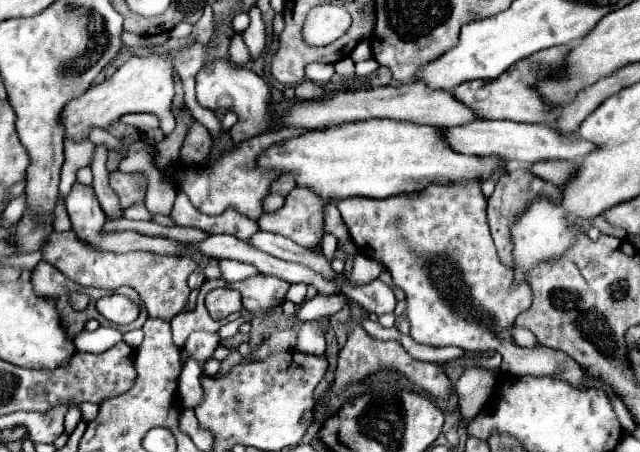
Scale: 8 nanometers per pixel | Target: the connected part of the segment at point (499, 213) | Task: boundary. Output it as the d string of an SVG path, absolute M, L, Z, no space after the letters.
M514 169L514 171L508 171L504 173L498 183L496 183L496 189L492 193L492 197L488 199L488 225L490 225L490 231L492 231L492 239L496 243L496 249L498 249L498 255L500 255L500 261L510 267L512 265L512 243L510 243L510 223L512 219L536 197L536 193L546 193L554 199L558 199L558 187L554 187L552 183L532 175L530 171L526 169Z

